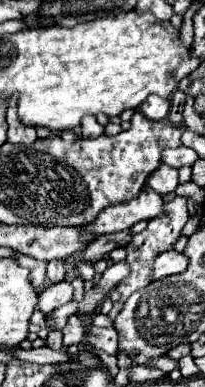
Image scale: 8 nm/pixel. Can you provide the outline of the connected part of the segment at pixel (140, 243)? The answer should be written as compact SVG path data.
M175 197L171 203L165 203L163 213L161 213L159 217L155 217L155 219L149 221L149 225L147 225L145 231L133 235L131 243L127 245L127 263L131 265L131 273L129 273L127 279L123 279L123 281L117 285L117 291L121 293L121 301L115 303L113 309L107 313L107 317L109 317L111 321L117 317L117 313L121 311L121 307L123 307L123 303L125 303L125 299L127 299L131 293L135 293L135 291L139 291L139 289L143 289L143 287L149 285L153 259L155 259L159 253L169 251L169 249L175 247L175 243L177 243L177 239L181 237L181 229L185 227L187 219L189 219L189 213L187 213L187 199L185 199L185 197Z

